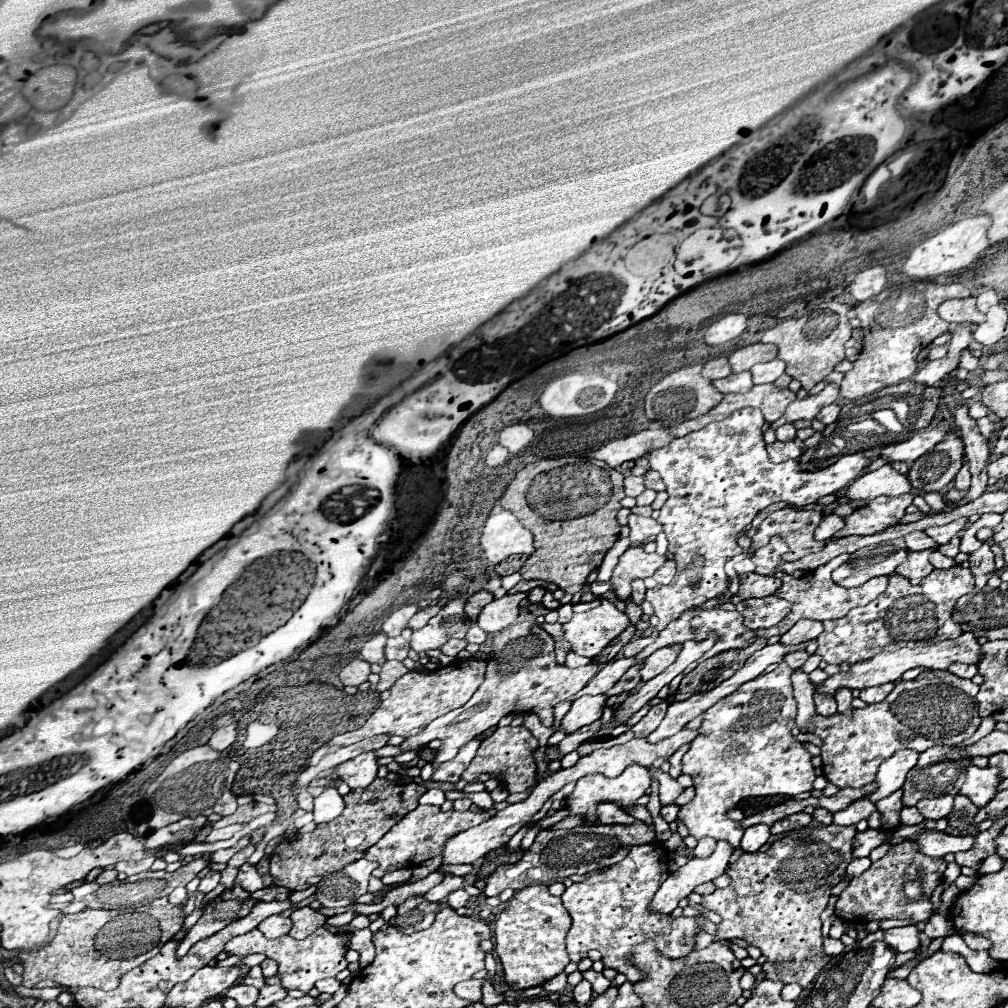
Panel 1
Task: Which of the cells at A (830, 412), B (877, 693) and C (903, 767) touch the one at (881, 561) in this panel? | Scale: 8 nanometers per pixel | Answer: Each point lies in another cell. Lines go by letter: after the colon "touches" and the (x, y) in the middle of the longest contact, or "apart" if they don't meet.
A: apart
B: apart
C: apart

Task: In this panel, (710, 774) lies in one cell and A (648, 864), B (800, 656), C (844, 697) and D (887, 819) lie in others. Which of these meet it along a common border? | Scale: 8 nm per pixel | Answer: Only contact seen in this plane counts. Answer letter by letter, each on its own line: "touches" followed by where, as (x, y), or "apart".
A: apart
B: touches (788, 665)
C: apart
D: apart

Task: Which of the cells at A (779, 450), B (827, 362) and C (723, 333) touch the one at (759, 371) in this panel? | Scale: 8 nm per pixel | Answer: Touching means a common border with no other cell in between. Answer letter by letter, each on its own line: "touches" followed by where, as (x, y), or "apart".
A: apart
B: touches (785, 364)
C: apart

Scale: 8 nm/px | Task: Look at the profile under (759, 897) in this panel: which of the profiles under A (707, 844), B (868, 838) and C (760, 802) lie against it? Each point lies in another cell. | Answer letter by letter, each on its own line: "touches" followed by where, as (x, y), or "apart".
A: apart
B: touches (852, 844)
C: apart

